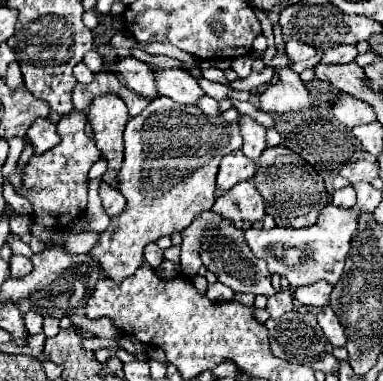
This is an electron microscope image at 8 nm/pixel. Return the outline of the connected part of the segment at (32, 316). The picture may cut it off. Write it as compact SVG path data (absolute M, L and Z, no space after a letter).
M26 312L26 314L24 314L24 324L26 324L26 330L28 330L30 334L42 332L42 316L36 314L36 312Z

